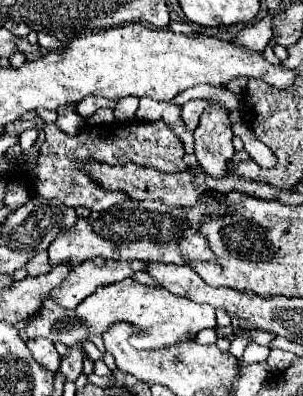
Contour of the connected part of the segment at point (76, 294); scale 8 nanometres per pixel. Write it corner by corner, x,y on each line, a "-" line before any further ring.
105,258
85,260
83,264
75,266
71,270
71,276
67,276
67,280
63,280
63,284
55,288
55,292
47,298
57,300
57,304
63,304
65,308
75,308
99,286
121,282
125,278
131,278
135,272
147,272
147,262
115,262

